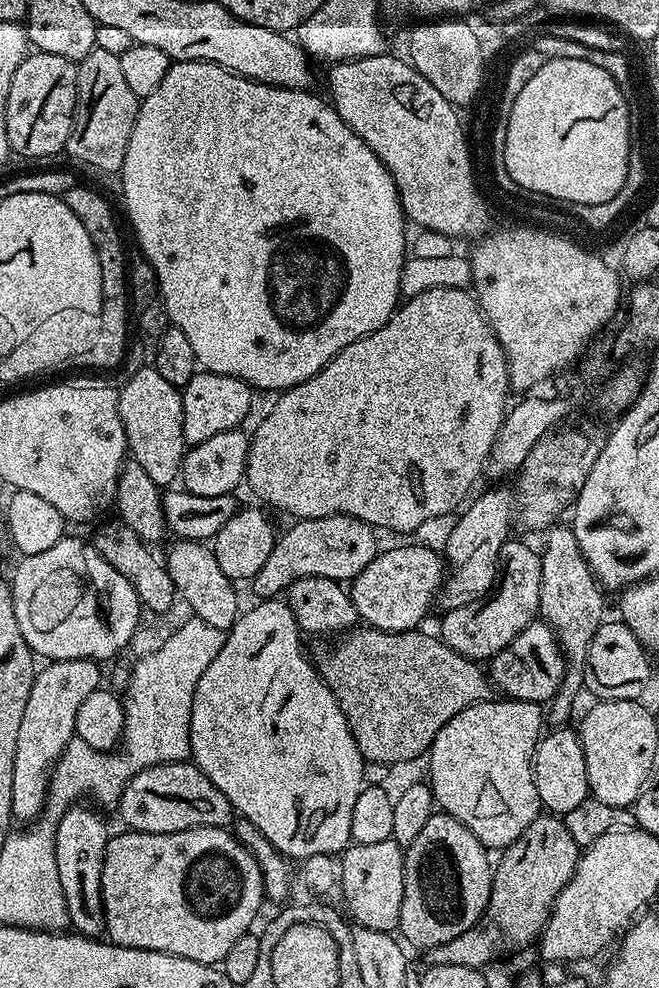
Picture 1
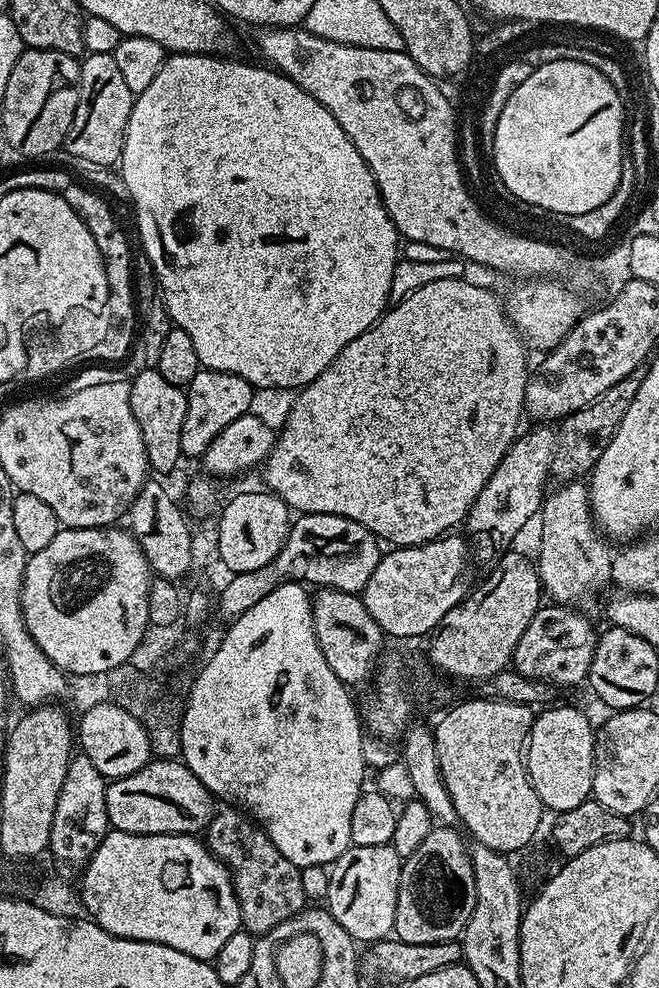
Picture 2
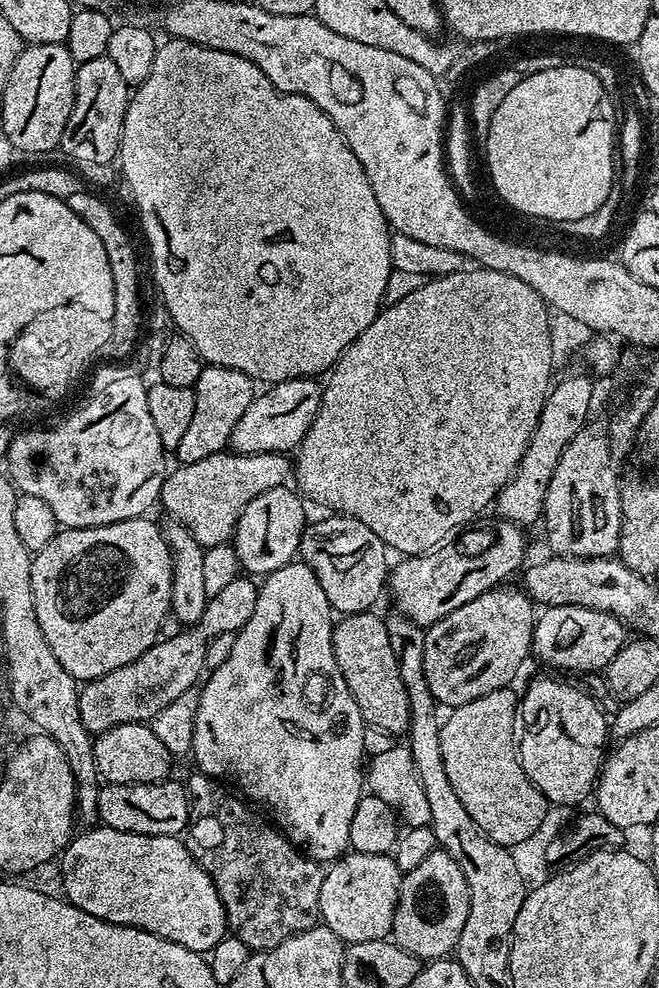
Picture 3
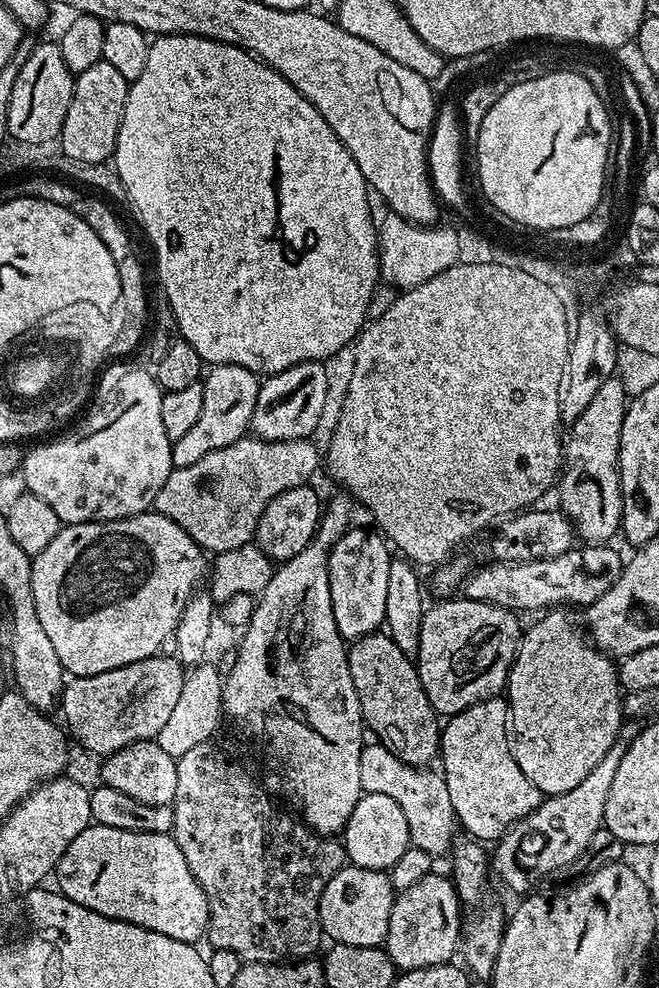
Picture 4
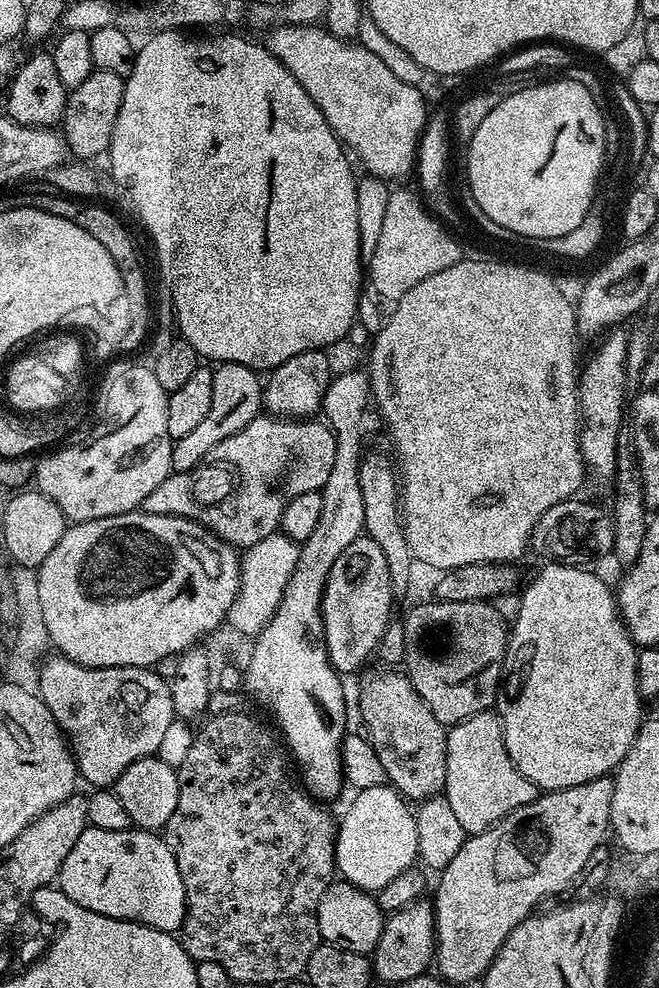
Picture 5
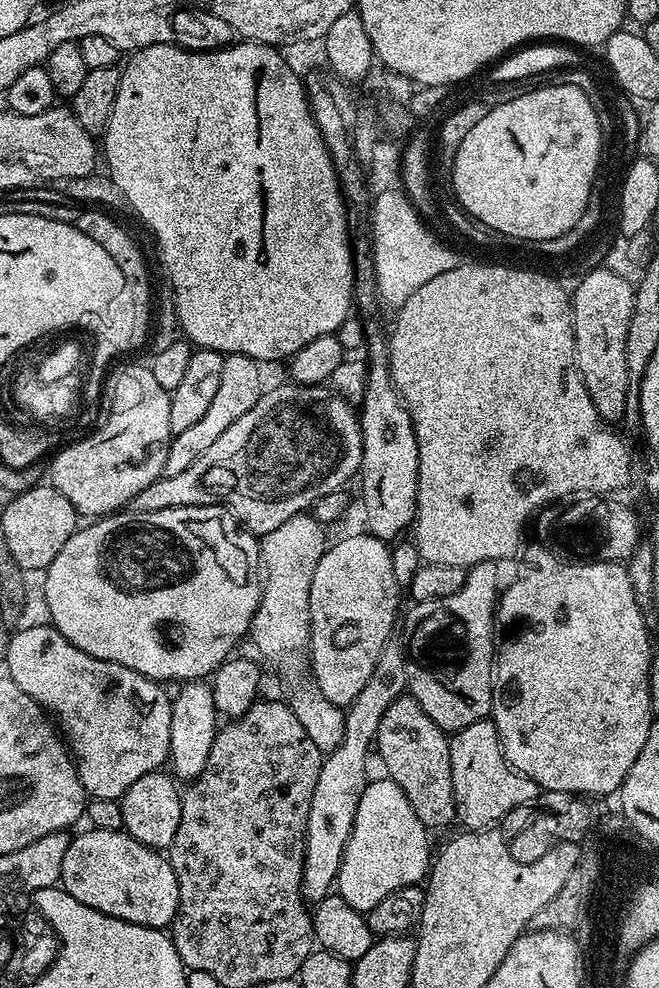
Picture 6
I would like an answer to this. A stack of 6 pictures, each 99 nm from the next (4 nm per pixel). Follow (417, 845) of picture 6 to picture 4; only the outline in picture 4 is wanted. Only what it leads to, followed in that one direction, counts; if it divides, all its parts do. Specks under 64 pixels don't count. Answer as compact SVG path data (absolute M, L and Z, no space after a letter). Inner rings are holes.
M363 793L354 806L354 814L346 822L342 833L344 855L355 867L383 872L391 870L394 862L410 847L407 820L402 809L384 794Z

